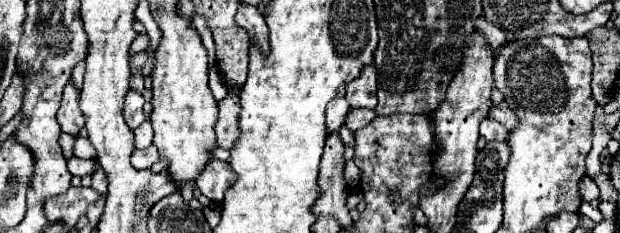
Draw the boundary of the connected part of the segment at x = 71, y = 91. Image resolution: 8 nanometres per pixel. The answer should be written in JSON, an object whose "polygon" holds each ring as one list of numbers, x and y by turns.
{"polygon":[[71,82,65,86,63,102,57,112,57,122,63,132,67,132,75,138,79,138,79,132,85,126,85,116,79,110,79,92,73,88]]}

